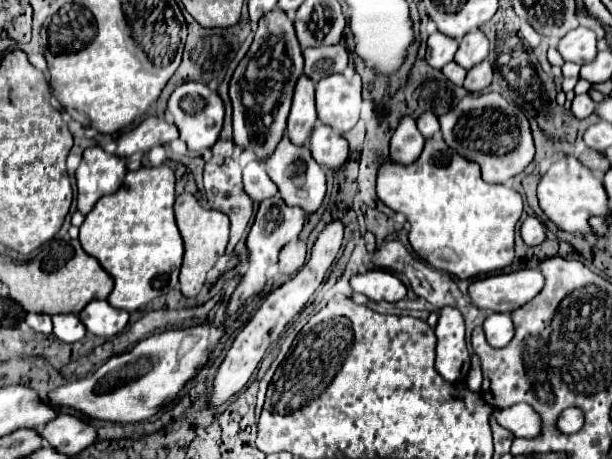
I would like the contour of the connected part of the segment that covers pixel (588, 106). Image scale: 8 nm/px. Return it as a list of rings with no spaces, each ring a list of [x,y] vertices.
[[[580,94],[572,100],[572,114],[576,118],[588,118],[596,108],[596,102],[588,94]]]

